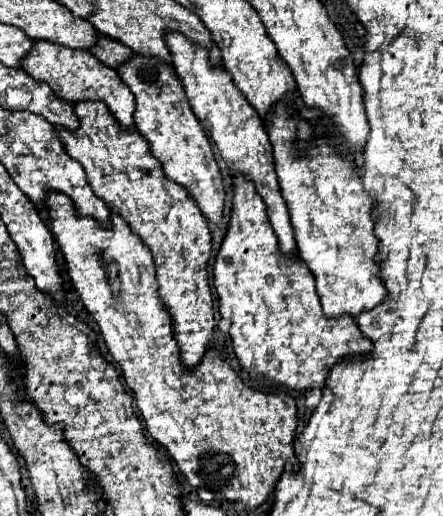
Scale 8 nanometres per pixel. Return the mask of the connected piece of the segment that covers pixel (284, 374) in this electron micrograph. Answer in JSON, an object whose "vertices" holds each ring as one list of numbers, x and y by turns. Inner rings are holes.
{"vertices":[[243,177,235,179,233,213,227,235,213,265,213,285,219,295,219,313,221,317,231,321,229,335,239,365,257,385,279,385,295,391,325,389,329,369,333,369,337,361,345,359,347,355,367,355,373,349,373,343,363,337,353,317,339,317,337,321,329,321,327,317,323,317,321,301,315,291,313,277,309,277,309,269,305,269,301,261,297,261,297,257,285,257,283,253,279,253,279,243,269,225,265,203,253,189,253,183,245,181]]}

